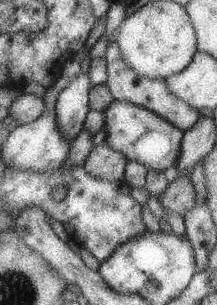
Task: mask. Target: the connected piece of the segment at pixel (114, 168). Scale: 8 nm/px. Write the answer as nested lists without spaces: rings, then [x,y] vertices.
[[[105,141],[94,146],[83,165],[90,175],[109,182],[124,182],[129,161],[124,154],[114,151]]]

